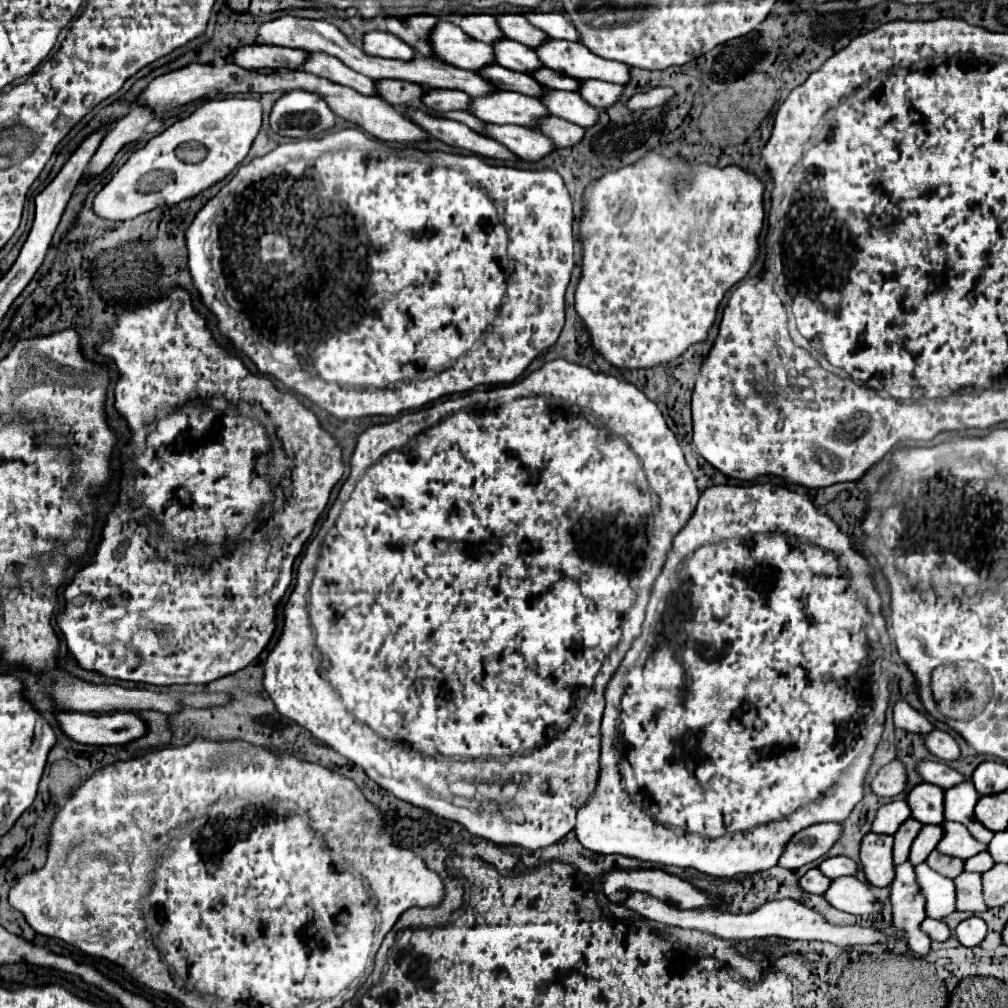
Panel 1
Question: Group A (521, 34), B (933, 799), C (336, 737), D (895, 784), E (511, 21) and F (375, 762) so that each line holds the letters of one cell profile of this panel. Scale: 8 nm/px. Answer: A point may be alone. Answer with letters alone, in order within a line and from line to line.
A E
B
C F
D

